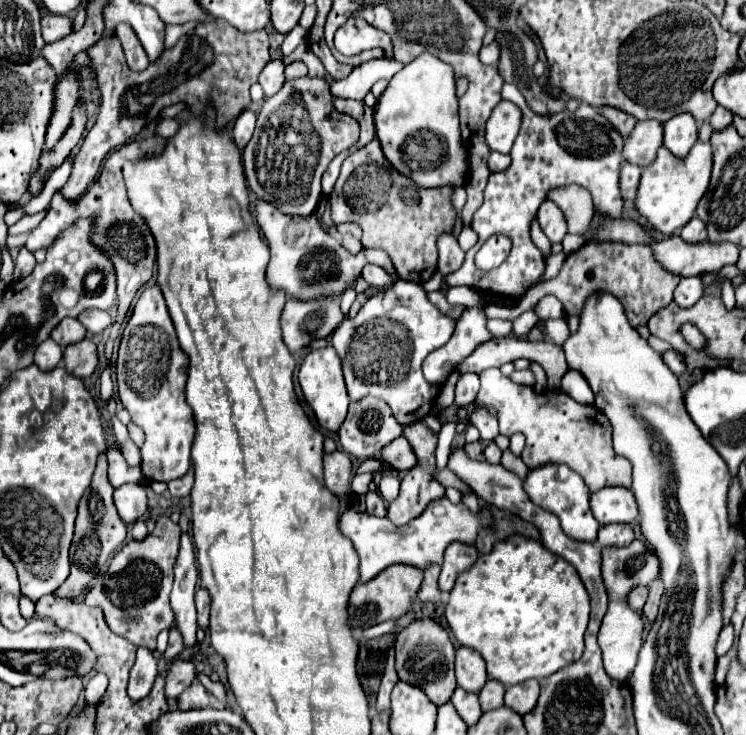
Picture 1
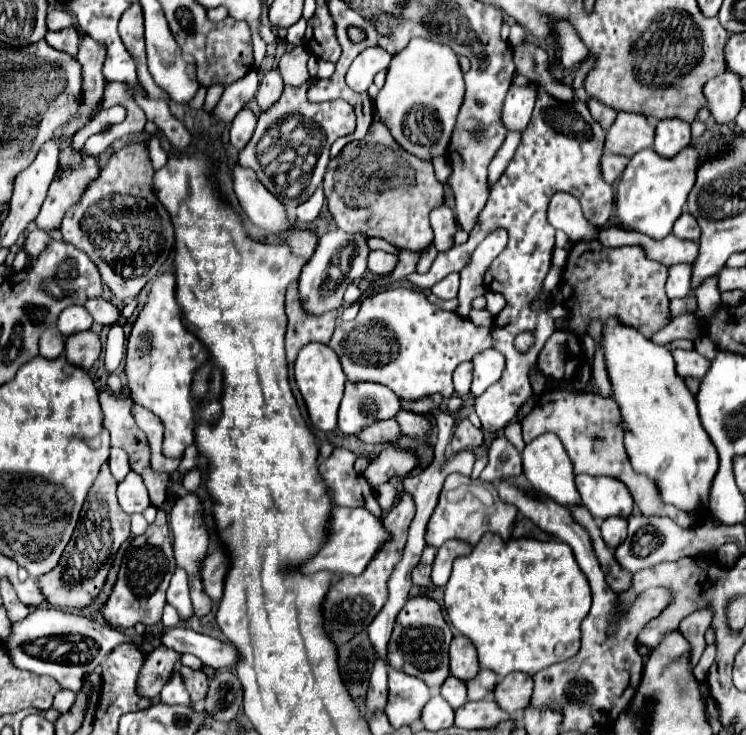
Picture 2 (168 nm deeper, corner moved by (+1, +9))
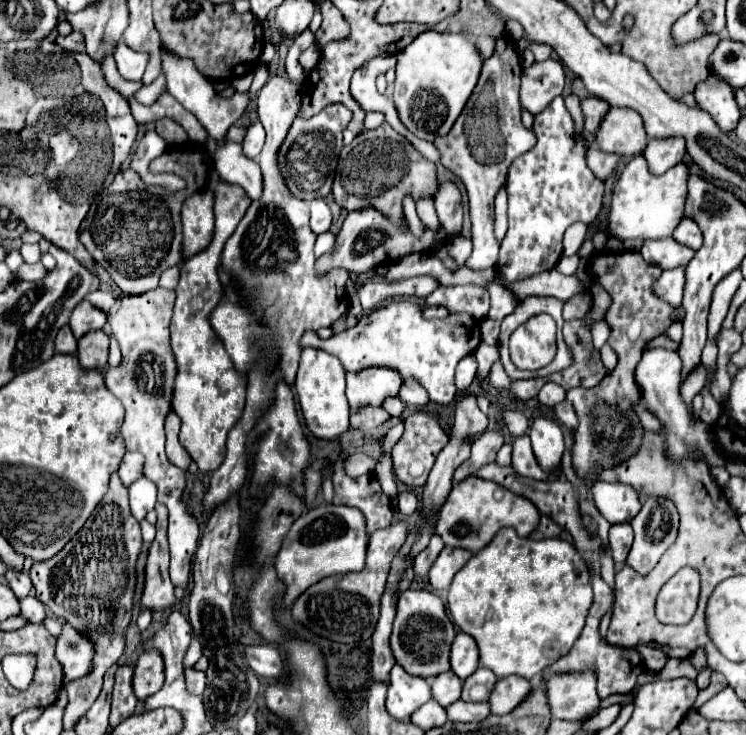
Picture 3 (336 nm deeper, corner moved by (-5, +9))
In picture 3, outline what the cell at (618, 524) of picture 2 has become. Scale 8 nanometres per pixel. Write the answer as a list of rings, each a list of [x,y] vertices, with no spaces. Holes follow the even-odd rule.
[[[618,523],[610,527],[610,551],[616,565],[622,565],[626,561],[632,541],[634,541],[634,535],[632,535],[630,523]]]

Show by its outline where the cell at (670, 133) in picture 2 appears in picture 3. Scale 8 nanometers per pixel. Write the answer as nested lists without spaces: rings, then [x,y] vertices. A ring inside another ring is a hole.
[[[650,139],[642,151],[652,175],[662,175],[682,161],[686,153],[684,139]]]

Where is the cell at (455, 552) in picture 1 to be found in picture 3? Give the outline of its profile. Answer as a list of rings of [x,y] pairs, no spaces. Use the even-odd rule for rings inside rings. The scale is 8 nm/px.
[[[444,547],[442,553],[438,555],[438,559],[432,563],[430,571],[428,571],[428,581],[434,589],[444,591],[450,587],[454,575],[466,565],[466,561],[472,557],[470,551],[462,551],[462,549],[452,549],[452,547]]]

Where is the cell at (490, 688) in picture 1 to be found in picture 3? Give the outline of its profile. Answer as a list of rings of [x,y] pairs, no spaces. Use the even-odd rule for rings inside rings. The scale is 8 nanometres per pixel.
[[[478,667],[464,683],[462,683],[462,699],[464,701],[488,701],[490,691],[494,689],[496,675],[486,671],[486,667]]]

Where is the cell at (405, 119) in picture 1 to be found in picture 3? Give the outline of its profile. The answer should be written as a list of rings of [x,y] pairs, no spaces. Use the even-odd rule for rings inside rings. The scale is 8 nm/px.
[[[422,31],[404,51],[398,53],[394,103],[402,123],[426,141],[446,135],[476,87],[482,63],[480,49],[466,35]]]

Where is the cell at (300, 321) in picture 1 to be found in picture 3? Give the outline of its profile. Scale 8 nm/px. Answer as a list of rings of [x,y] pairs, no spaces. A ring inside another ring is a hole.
[[[364,207],[358,211],[350,211],[348,217],[342,223],[342,229],[336,235],[336,247],[332,253],[320,257],[316,261],[318,273],[326,273],[332,267],[344,267],[350,273],[366,273],[368,269],[376,269],[380,265],[390,265],[410,253],[428,253],[436,245],[436,241],[446,241],[452,235],[448,235],[442,227],[438,231],[424,229],[422,237],[416,237],[410,231],[410,225],[406,221],[394,223],[384,213],[380,213],[374,207]]]

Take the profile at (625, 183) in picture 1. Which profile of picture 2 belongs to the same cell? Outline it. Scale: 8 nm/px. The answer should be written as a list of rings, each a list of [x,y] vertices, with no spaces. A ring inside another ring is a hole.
[[[606,153],[604,159],[602,159],[602,175],[604,175],[604,179],[610,185],[614,185],[622,177],[628,161],[630,159],[624,157],[624,155],[610,155],[610,153]]]

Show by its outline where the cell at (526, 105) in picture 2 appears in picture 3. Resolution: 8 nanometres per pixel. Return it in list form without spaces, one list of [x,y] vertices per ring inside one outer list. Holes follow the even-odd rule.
[[[546,59],[542,63],[534,63],[522,73],[522,89],[520,103],[536,115],[542,111],[554,97],[558,97],[564,89],[564,67],[560,61]]]

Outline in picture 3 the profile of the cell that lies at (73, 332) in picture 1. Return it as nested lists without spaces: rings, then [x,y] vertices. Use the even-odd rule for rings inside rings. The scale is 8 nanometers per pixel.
[[[88,301],[78,303],[78,307],[74,309],[74,315],[70,317],[70,327],[76,339],[80,339],[84,333],[92,329],[102,329],[104,325],[106,325],[106,313]]]

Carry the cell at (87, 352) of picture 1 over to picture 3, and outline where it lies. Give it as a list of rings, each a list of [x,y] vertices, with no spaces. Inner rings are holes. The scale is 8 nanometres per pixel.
[[[90,331],[78,341],[78,359],[86,369],[104,369],[108,365],[106,331]]]

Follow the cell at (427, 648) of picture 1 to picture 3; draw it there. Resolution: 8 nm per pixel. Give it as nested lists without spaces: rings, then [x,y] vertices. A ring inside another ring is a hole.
[[[406,589],[400,593],[398,611],[392,631],[392,653],[398,665],[418,677],[434,677],[450,669],[450,645],[454,641],[454,625],[446,617],[444,603],[430,591]]]

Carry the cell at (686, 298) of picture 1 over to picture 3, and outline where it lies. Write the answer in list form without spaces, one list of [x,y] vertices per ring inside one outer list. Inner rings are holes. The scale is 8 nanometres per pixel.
[[[670,269],[662,271],[662,275],[654,281],[654,295],[658,295],[662,301],[670,303],[672,307],[678,307],[682,303],[682,291],[684,291],[684,269]]]

